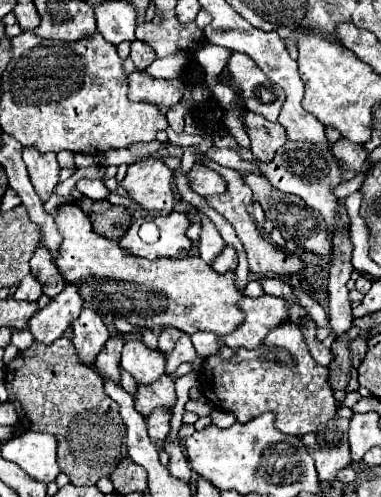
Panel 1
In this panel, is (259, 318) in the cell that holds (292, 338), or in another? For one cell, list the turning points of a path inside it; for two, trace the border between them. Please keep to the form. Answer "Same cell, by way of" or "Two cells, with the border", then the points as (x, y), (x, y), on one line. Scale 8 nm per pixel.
Two cells, with the border (267, 348), (263, 344), (264, 337), (273, 328), (289, 320)

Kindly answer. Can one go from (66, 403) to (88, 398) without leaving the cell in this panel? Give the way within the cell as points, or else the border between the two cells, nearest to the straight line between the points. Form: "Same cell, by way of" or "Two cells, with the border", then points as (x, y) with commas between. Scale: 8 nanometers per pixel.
Same cell, by way of (78, 406)

